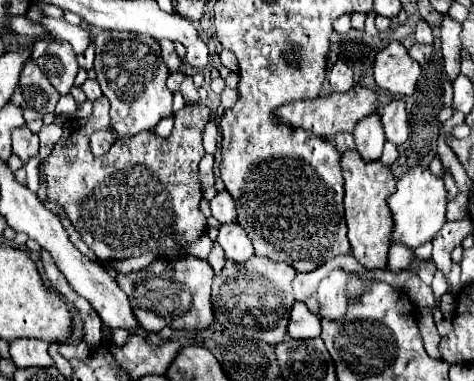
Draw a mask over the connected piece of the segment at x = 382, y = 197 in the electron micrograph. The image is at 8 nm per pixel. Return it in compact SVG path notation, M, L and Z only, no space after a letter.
M346 151L342 155L342 173L346 181L346 223L348 223L348 239L352 245L352 255L368 269L382 269L388 261L388 249L392 245L392 213L386 203L388 195L394 193L396 181L390 167L382 165L380 161L364 163L356 151Z

